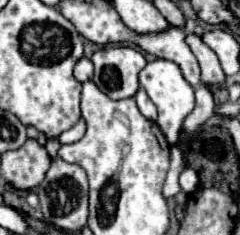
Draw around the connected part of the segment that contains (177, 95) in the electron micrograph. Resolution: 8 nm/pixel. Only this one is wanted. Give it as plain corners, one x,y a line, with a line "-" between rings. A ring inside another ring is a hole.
168,60
148,62
146,68
140,72
140,86
148,92
150,100
158,108
158,120
156,120
156,124
166,134
168,142
174,144
176,138
178,138
180,124
182,124
184,116
188,116
192,112
192,108
194,108
194,88
184,80
180,68
174,62
168,62

